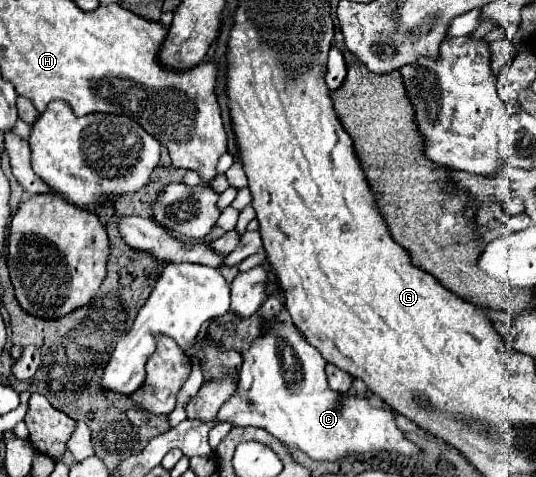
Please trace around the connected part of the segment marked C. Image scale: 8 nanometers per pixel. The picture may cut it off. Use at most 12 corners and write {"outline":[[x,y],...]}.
{"outline":[[287,311],[243,351],[217,421],[315,461],[423,449],[395,411],[329,389]]}

